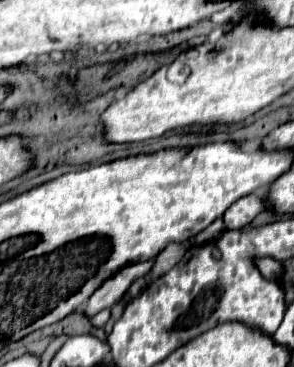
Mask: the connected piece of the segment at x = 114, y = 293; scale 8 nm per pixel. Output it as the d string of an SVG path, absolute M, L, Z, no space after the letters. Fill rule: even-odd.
M155 259L151 261L141 261L141 263L133 263L123 267L119 273L115 273L115 277L107 279L89 299L87 307L85 307L85 315L93 317L95 313L99 313L105 307L113 307L123 293L131 287L131 283L143 275L147 275L151 271L151 267L155 265Z

